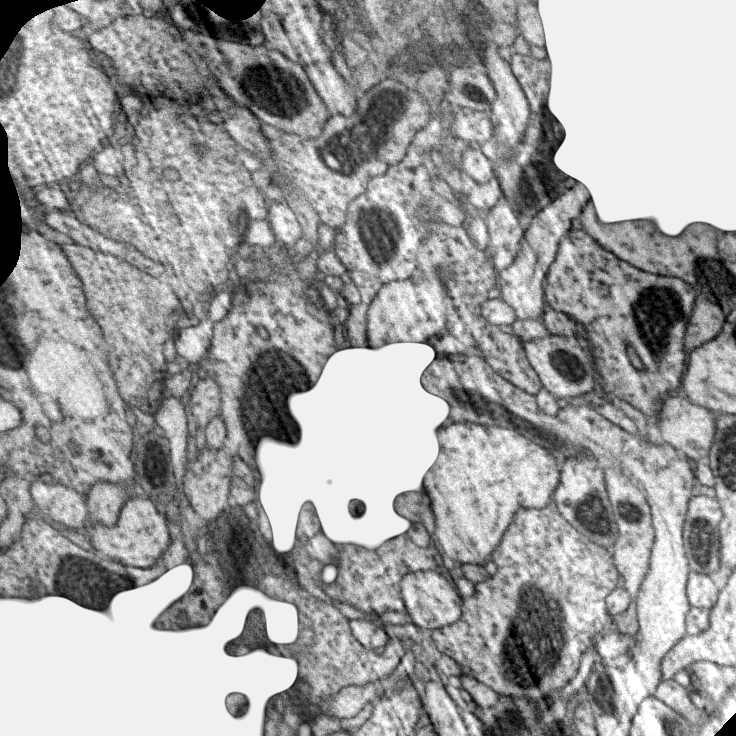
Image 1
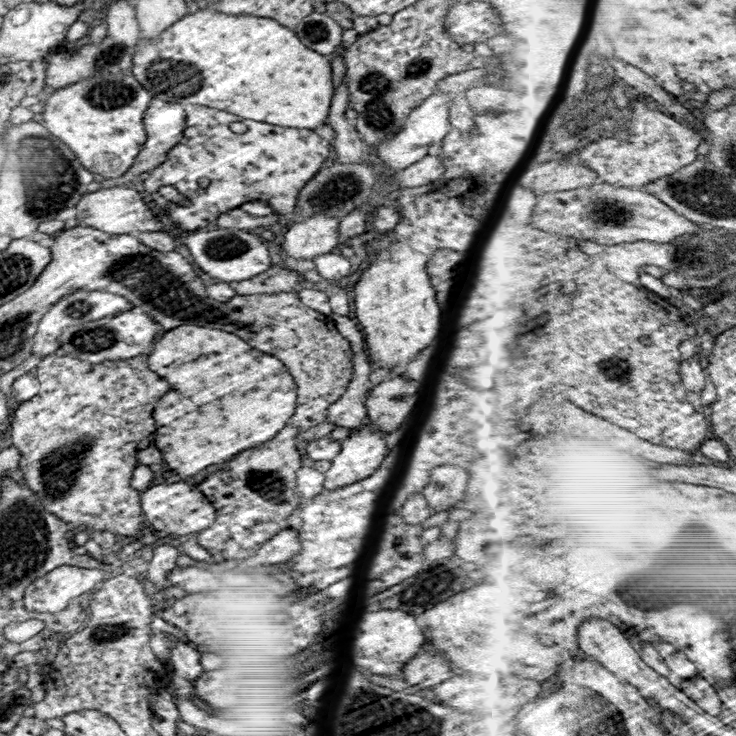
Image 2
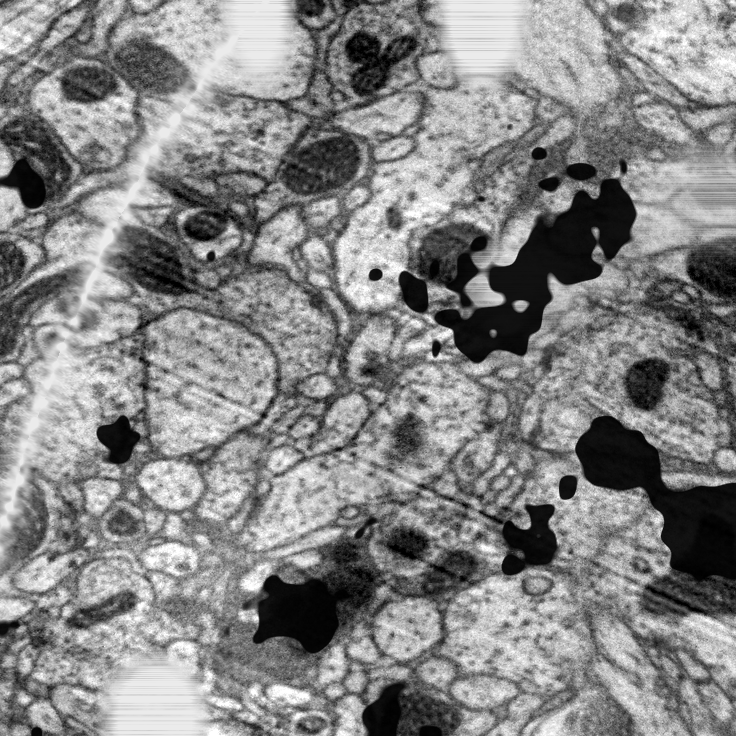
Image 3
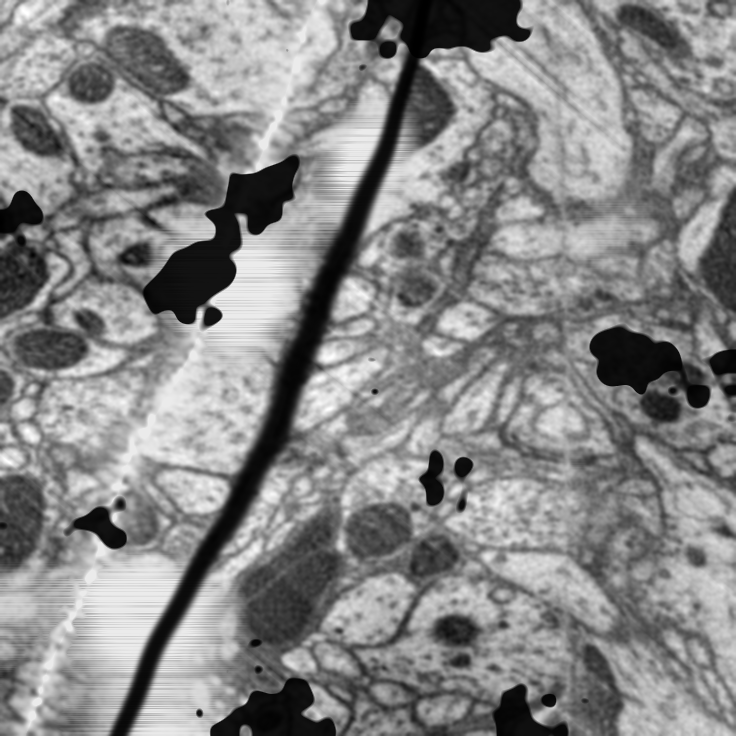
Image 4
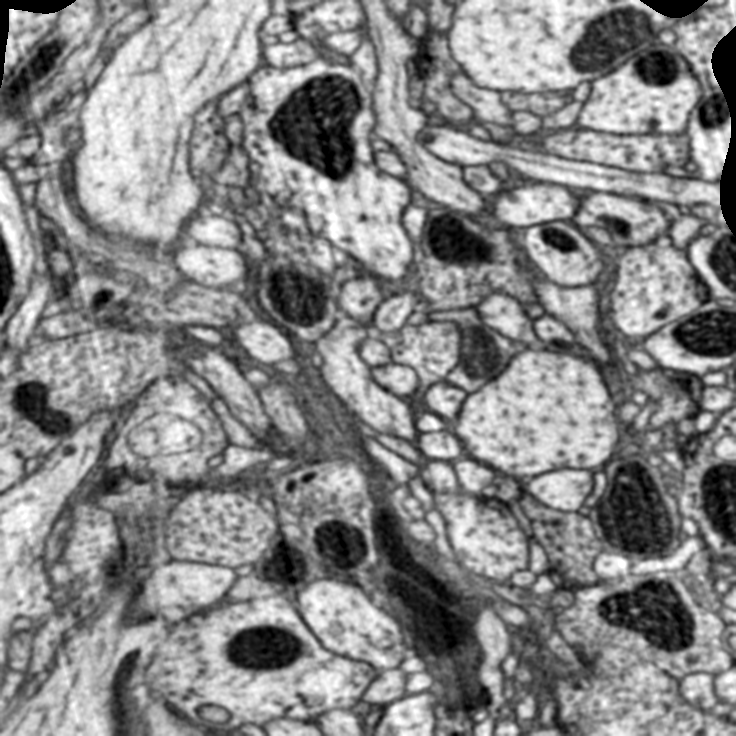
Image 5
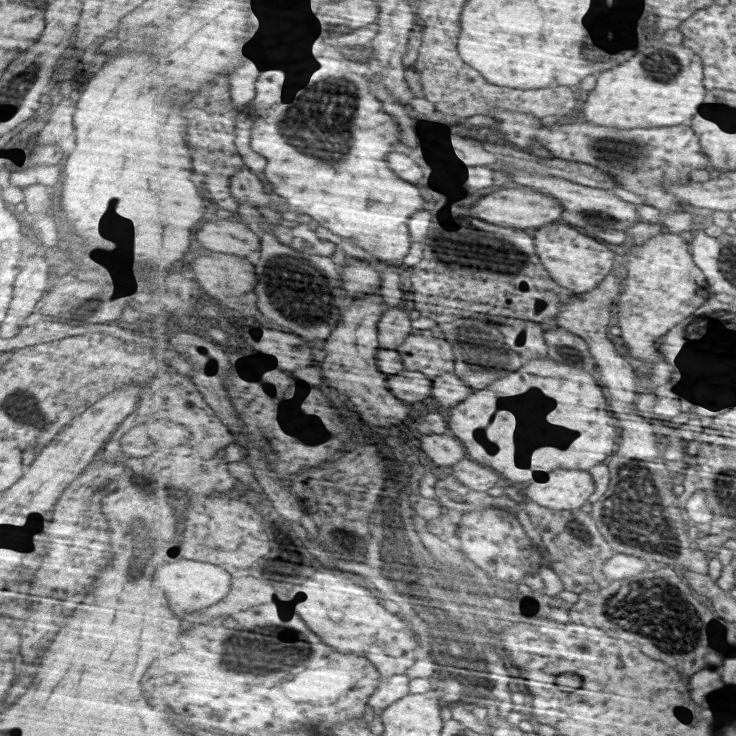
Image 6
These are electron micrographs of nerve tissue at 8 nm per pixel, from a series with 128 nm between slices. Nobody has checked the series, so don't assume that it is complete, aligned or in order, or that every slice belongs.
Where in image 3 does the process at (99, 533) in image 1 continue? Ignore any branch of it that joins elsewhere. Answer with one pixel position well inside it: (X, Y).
(404, 629)

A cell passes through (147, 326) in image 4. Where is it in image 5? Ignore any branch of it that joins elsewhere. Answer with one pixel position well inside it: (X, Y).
(655, 285)

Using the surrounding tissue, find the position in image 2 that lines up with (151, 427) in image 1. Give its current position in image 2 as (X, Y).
(467, 565)

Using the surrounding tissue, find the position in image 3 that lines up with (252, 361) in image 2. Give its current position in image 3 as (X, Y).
(242, 336)

